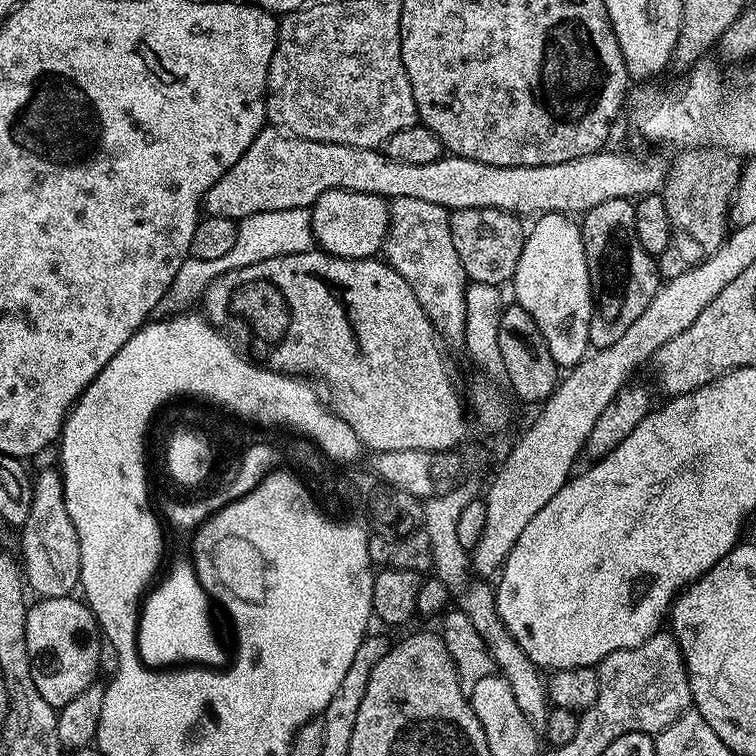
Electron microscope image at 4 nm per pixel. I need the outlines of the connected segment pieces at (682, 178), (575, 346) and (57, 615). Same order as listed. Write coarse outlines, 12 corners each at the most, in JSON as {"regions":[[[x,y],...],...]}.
{"regions":[[[689,146],[662,195],[672,270],[700,264],[730,231],[741,157]],[[535,217],[510,288],[557,366],[589,355],[580,224]],[[75,595],[26,614],[34,686],[59,710],[97,681],[96,613]]]}

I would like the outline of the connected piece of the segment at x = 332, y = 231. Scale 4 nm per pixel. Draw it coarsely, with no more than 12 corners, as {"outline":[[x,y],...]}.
{"outline":[[326,190],[311,206],[323,251],[367,260],[388,233],[383,196]]}

